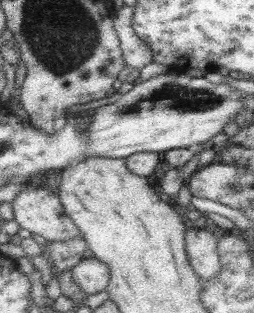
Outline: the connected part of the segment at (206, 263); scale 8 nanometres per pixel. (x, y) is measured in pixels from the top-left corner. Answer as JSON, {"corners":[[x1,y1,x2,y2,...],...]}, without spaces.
{"corners":[[189,227,185,234,186,252,189,263,200,279,214,278,220,270,220,257,217,251,219,232,213,227,198,230]]}

